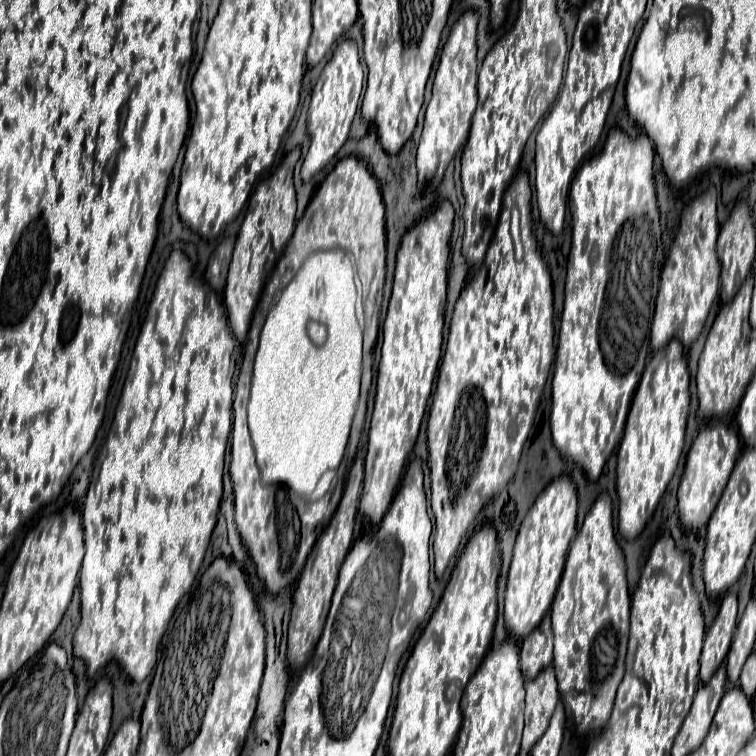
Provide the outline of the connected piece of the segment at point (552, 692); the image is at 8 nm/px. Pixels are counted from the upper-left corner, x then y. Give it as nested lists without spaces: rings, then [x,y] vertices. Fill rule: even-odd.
[[[545,668],[535,680],[525,684],[527,690],[527,708],[525,708],[525,730],[523,730],[523,742],[521,752],[531,752],[535,742],[545,734],[549,726],[549,718],[553,716],[553,710],[559,702],[557,682],[553,668]]]

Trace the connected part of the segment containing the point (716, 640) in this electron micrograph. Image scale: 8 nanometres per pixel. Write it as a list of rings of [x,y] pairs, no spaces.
[[[727,594],[723,598],[715,622],[705,634],[705,646],[703,646],[699,670],[699,677],[703,682],[709,682],[715,670],[725,660],[735,628],[737,628],[737,596]]]

